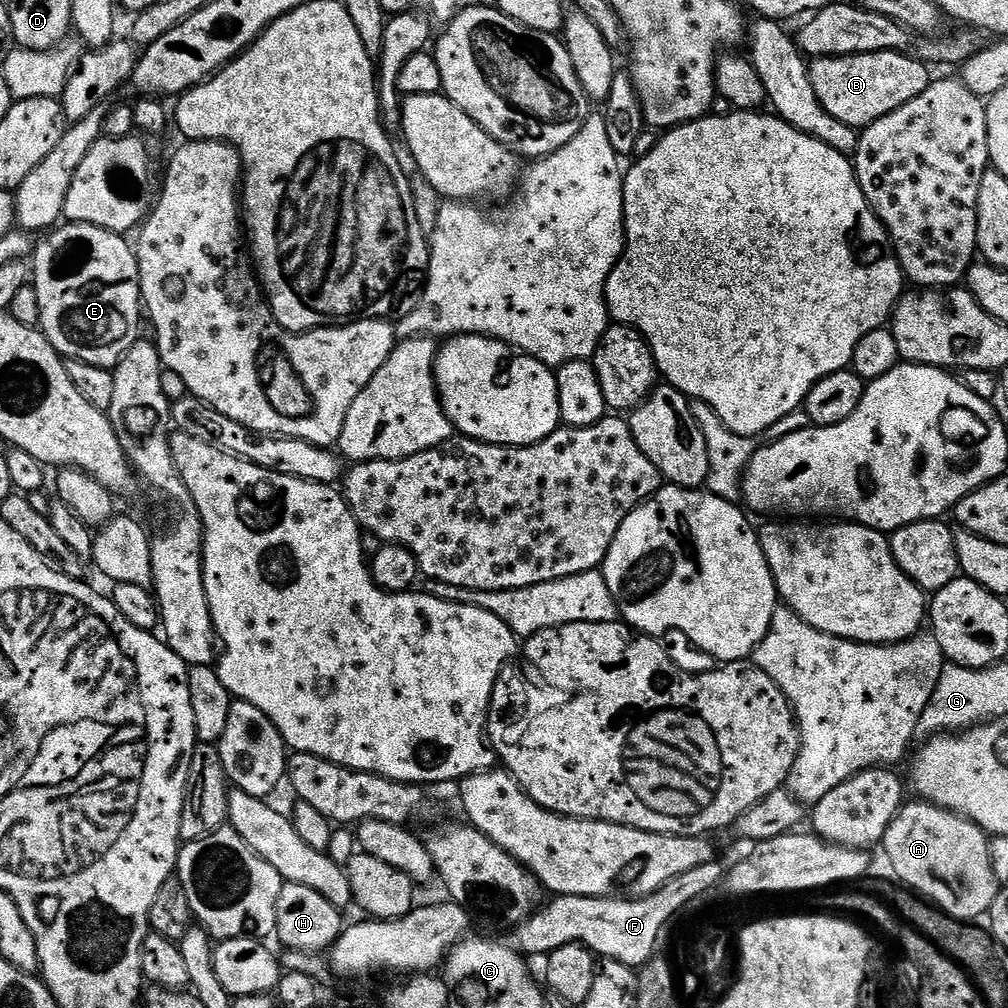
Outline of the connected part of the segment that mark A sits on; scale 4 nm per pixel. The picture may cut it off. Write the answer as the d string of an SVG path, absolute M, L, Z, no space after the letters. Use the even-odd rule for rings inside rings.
M927 802L905 803L890 822L882 841L882 849L888 855L892 868L896 871L895 879L901 885L912 889L913 893L927 898L936 907L949 912L959 920L975 921L991 909L996 901L998 885L996 875L990 866L989 837L984 829L967 816L960 816L957 812L949 812L946 808L939 808L936 804Z

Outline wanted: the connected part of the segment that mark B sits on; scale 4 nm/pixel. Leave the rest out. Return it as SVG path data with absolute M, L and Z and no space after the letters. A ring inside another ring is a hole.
M867 52L857 56L822 56L811 61L808 77L818 102L838 122L863 130L876 120L918 98L930 83L929 65L903 52Z

